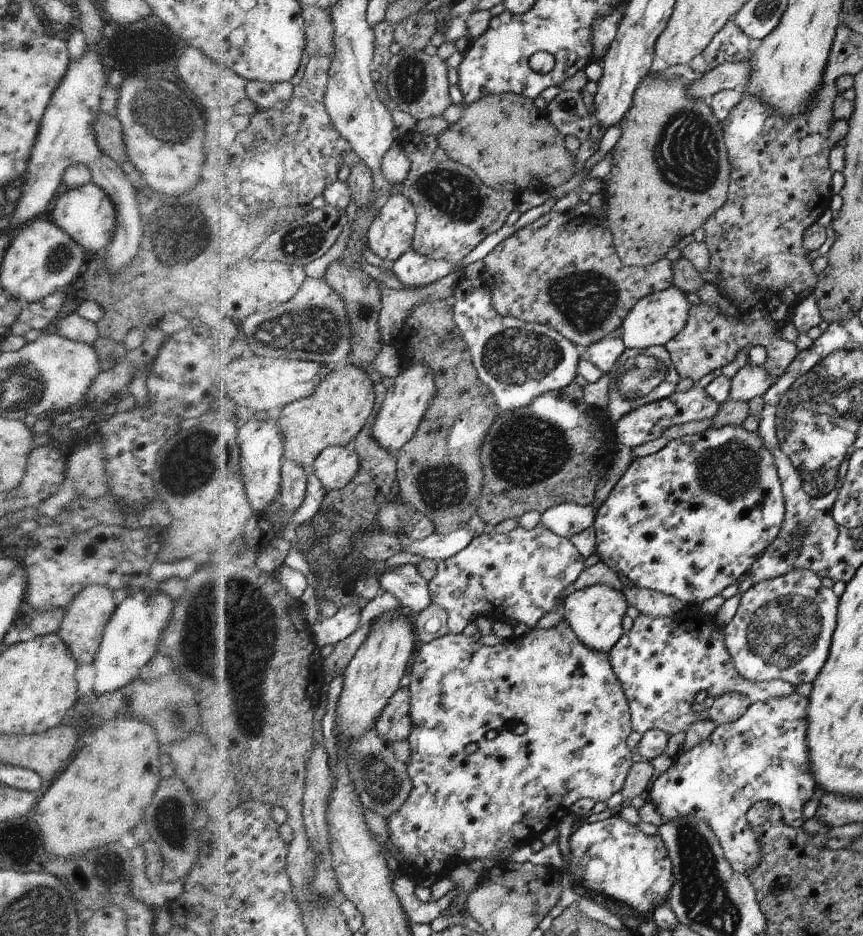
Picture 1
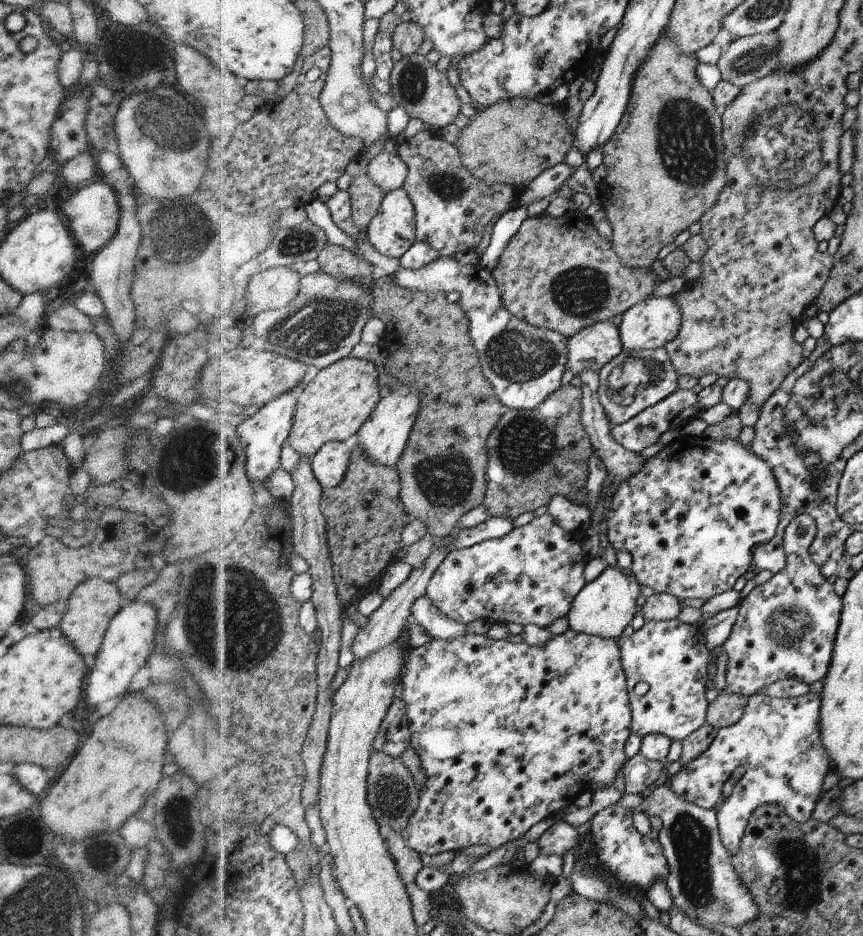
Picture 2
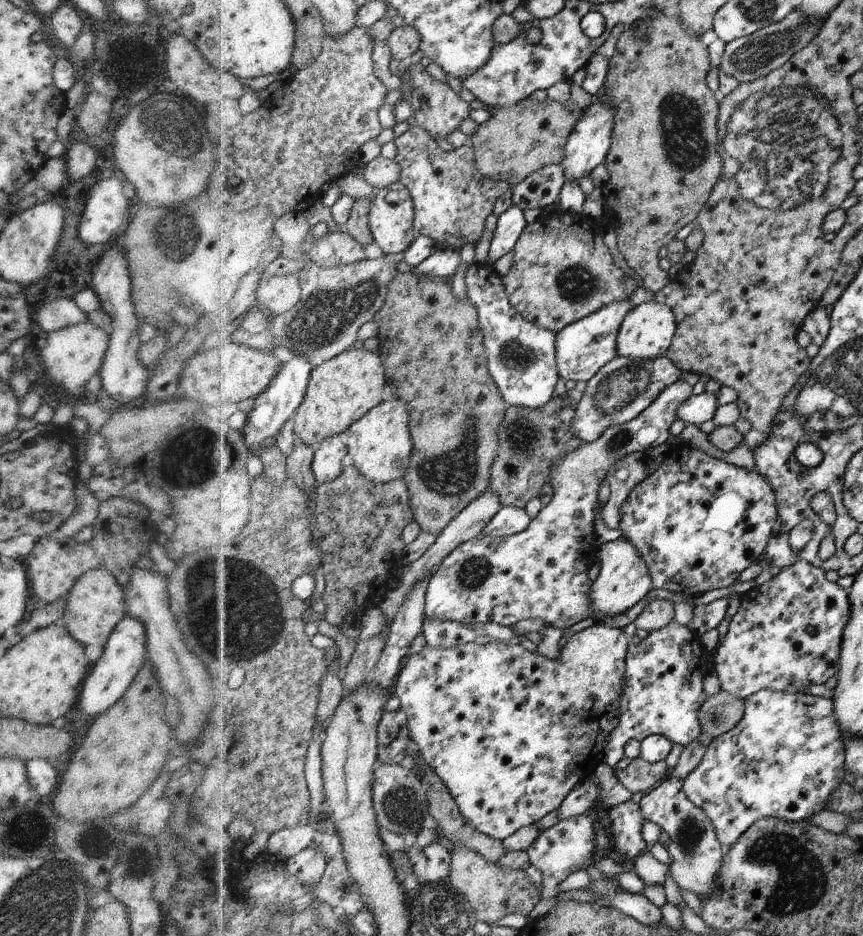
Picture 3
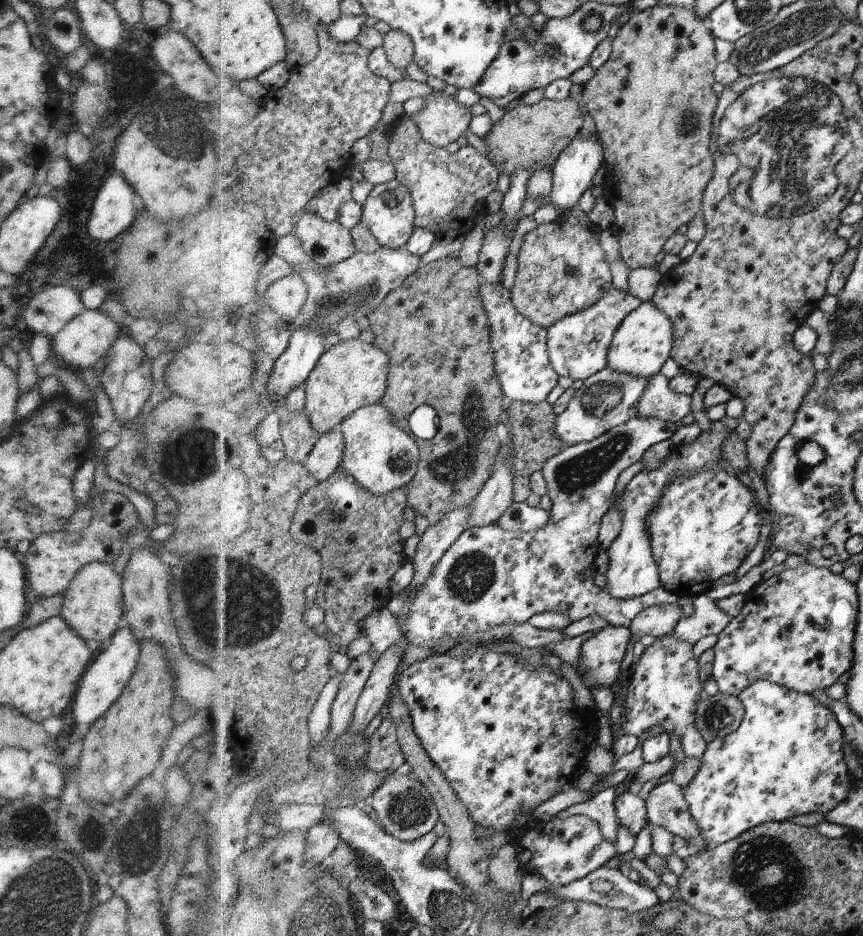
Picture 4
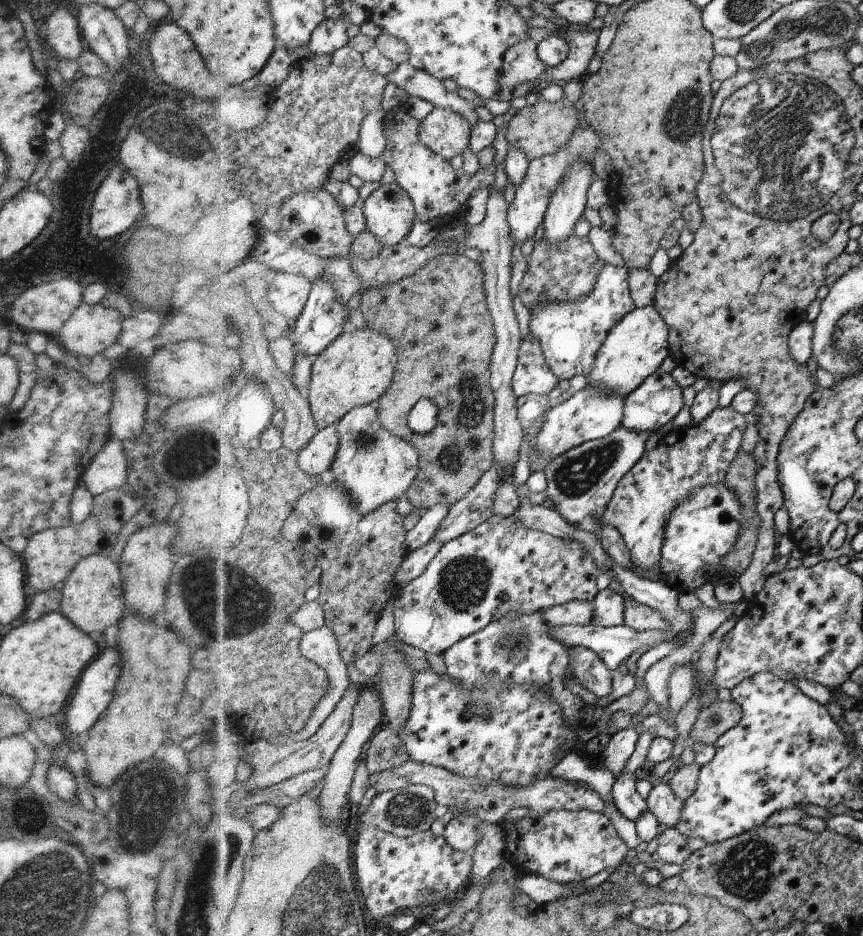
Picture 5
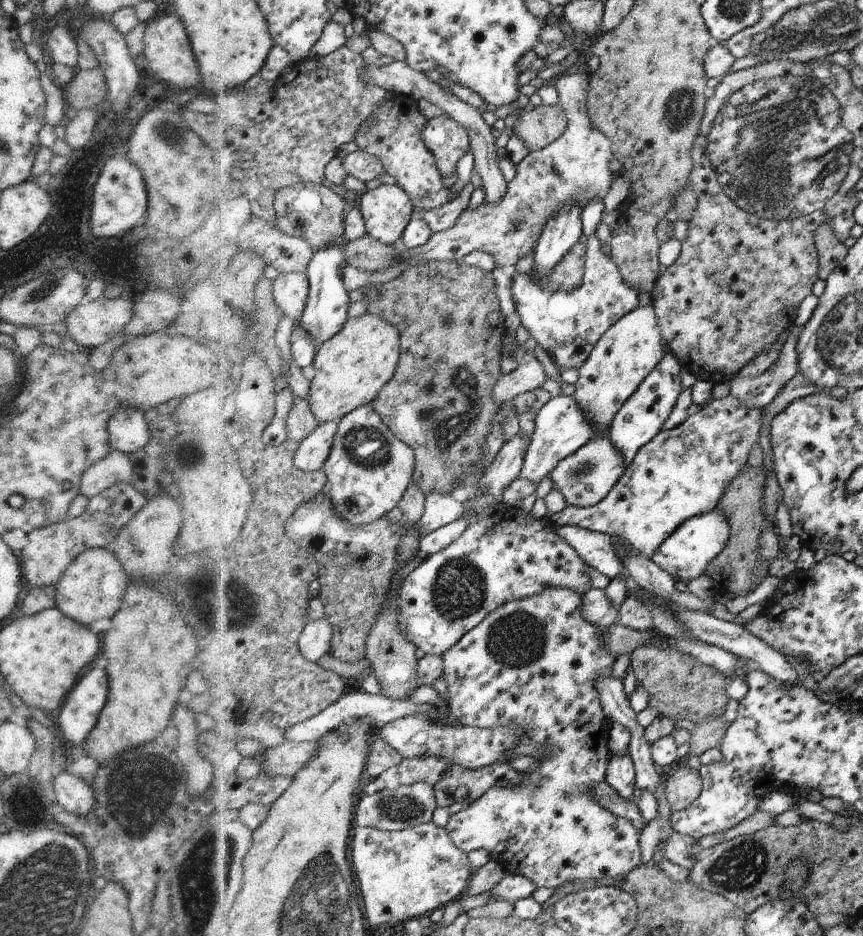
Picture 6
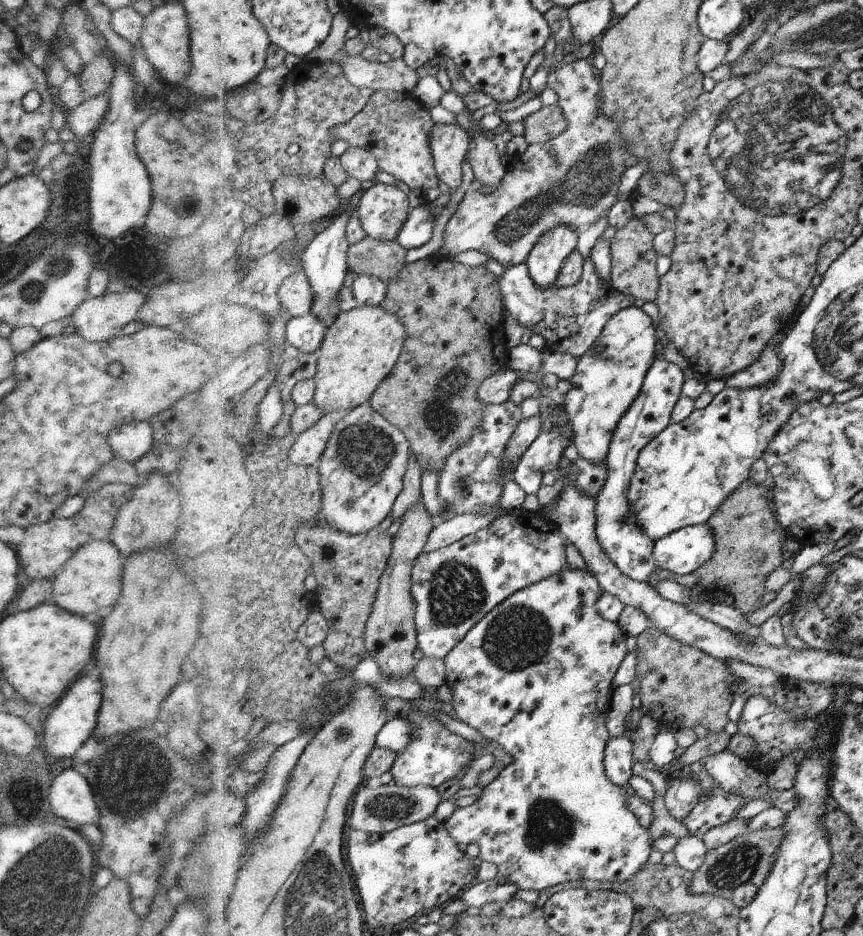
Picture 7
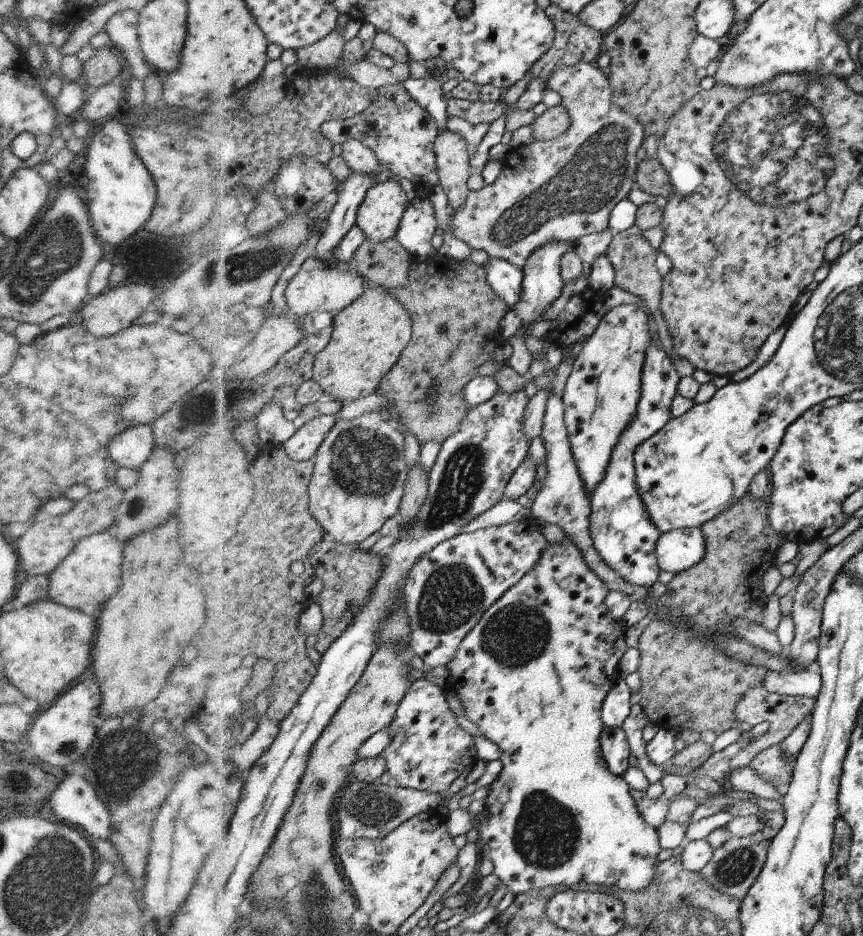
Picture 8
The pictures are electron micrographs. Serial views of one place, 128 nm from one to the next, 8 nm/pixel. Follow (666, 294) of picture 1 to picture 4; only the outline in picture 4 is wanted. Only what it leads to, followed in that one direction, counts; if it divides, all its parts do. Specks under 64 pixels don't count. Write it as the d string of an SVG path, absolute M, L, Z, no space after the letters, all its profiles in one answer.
M644 301L619 326L608 352L607 366L612 370L631 375L652 377L657 375L671 356L673 345L673 322L652 301Z

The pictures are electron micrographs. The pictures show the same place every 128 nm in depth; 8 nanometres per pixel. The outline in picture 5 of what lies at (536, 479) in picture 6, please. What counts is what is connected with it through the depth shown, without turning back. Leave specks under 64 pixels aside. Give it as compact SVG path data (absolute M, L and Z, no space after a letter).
M587 386L576 392L568 400L556 404L552 410L548 410L542 432L538 436L540 450L548 454L548 462L556 460L558 456L568 453L568 450L578 448L586 442L604 438L614 430L617 430L622 423L625 398L616 396L614 392L604 392L604 388L592 388Z

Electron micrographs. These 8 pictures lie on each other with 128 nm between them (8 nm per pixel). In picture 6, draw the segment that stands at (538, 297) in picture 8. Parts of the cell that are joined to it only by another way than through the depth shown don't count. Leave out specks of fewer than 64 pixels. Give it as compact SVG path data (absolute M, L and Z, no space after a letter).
M566 204L556 216L548 220L534 250L532 270L540 272L540 278L550 274L560 264L568 250L572 250L582 234L580 208Z

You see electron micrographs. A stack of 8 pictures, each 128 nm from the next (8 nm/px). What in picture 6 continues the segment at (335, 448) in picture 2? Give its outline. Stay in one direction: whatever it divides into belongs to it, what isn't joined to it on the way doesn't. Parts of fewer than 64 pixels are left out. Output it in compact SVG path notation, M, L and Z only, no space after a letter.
M338 422L322 423L307 440L301 443L300 449L295 455L295 465L307 472L324 469L328 458L332 455L338 434Z

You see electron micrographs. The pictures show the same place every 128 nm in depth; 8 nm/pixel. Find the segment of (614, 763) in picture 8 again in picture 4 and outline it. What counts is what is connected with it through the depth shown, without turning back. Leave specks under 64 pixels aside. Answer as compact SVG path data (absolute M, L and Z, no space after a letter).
M621 788L614 804L619 825L626 826L636 838L637 834L648 826L645 800Z

